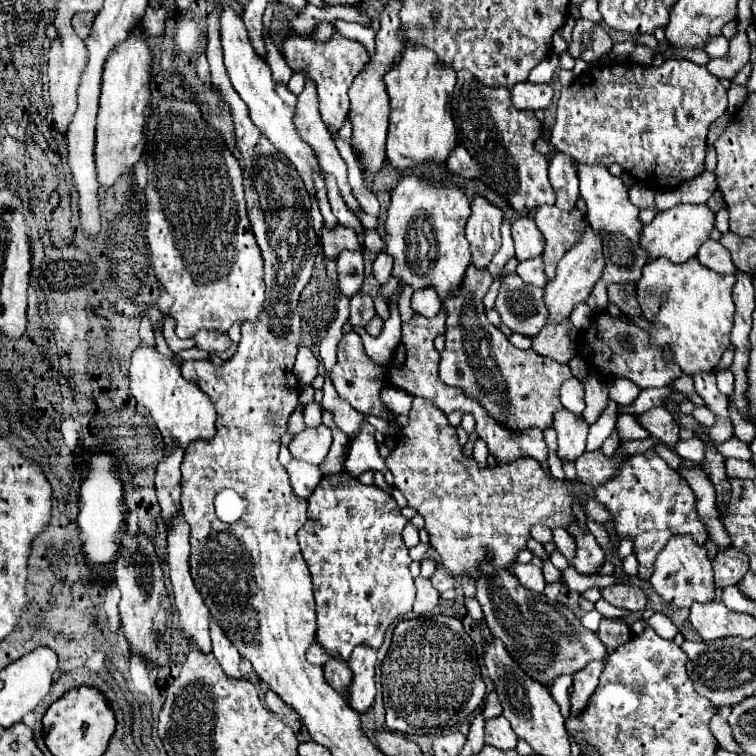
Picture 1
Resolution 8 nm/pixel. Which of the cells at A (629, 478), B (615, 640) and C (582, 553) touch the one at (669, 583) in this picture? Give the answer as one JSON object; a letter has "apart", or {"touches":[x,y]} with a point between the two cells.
{"A":{"touches":[667,542]},"B":"apart","C":"apart"}

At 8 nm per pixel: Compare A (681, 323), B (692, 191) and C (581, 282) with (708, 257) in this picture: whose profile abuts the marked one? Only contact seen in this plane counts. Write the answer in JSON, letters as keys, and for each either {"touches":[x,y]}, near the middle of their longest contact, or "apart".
{"A":{"touches":[713,269]},"B":"apart","C":"apart"}

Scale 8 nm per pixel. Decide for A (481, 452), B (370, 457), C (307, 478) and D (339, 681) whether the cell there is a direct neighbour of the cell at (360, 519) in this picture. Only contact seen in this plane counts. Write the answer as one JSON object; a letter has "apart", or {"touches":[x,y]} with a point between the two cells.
{"A":"apart","B":{"touches":[351,473]},"C":{"touches":[315,487]},"D":{"touches":[340,658]}}

